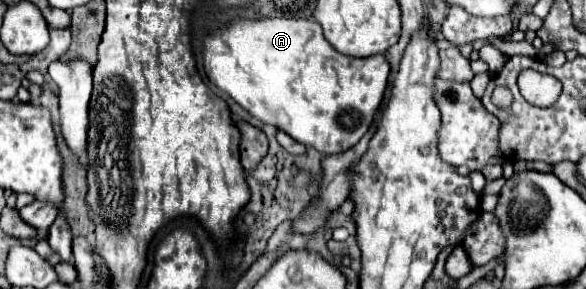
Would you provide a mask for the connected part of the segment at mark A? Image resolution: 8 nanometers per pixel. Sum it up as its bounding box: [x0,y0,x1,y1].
[202,18,390,154]

